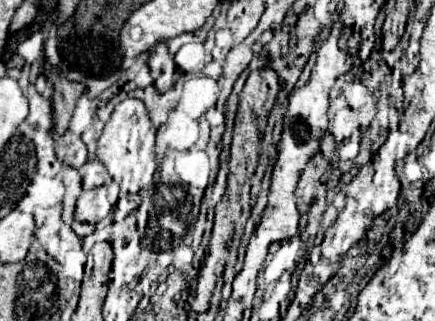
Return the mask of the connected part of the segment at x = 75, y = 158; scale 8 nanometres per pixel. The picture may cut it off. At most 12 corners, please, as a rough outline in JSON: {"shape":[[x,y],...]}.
{"shape":[[65,131],[55,141],[63,165],[81,167],[87,147],[79,135]]}

